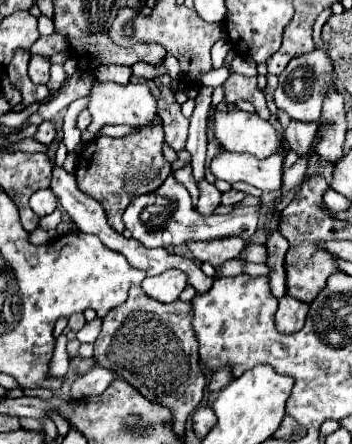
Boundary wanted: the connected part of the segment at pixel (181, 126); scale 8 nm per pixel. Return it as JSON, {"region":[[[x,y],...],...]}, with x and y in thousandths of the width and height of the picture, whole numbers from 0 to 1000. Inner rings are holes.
{"region":[[[480,191],[457,196],[463,218],[446,227],[452,241],[452,259],[463,264],[463,291],[469,291],[469,318],[497,336],[520,336],[526,313],[531,313],[531,286],[537,286],[537,268],[526,268],[514,259],[514,236],[503,236],[491,227],[491,209],[480,200]]]}

